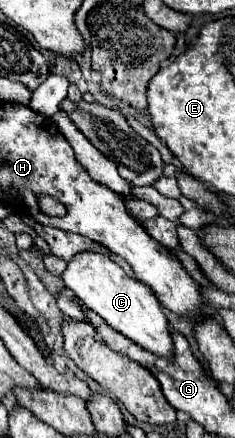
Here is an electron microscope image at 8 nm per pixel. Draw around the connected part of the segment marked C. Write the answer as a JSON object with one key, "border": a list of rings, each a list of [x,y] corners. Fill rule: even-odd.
{"border":[[[80,252],[68,262],[62,278],[66,282],[66,288],[72,290],[74,296],[90,310],[94,310],[100,318],[104,318],[114,330],[158,356],[172,354],[170,328],[158,298],[146,284],[130,278],[114,260],[110,260],[110,256],[102,252]]]}

